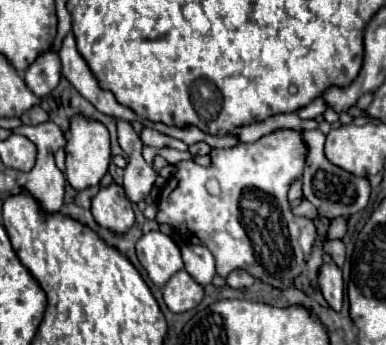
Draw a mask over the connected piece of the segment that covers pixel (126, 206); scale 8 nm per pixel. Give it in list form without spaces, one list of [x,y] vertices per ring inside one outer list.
[[[117,184],[97,192],[91,204],[91,212],[101,228],[109,228],[115,234],[125,234],[135,220],[133,206],[125,198],[125,190]]]

